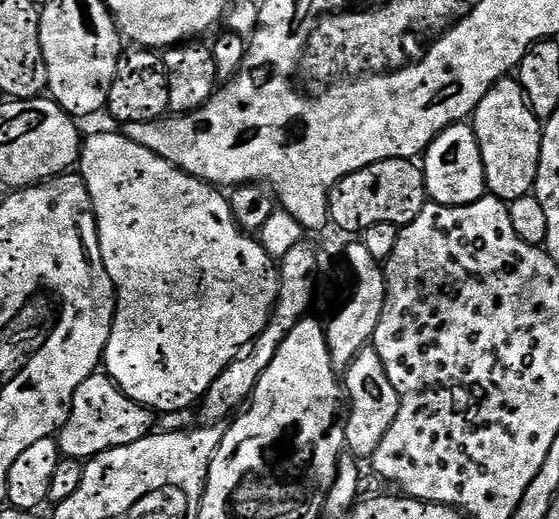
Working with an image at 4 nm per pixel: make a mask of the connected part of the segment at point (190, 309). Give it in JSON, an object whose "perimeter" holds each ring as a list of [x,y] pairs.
{"perimeter":[[[94,133],[90,138],[88,136],[81,142],[81,153],[76,164],[77,172],[81,173],[84,183],[88,187],[88,195],[92,199],[92,207],[94,208],[94,218],[96,219],[96,227],[98,228],[98,242],[100,243],[100,255],[104,267],[108,271],[108,275],[114,284],[116,294],[116,304],[114,306],[114,322],[110,328],[110,338],[106,344],[104,354],[104,372],[107,377],[113,379],[118,390],[124,395],[128,395],[128,399],[135,405],[142,405],[146,409],[153,411],[155,414],[161,413],[178,413],[181,409],[197,406],[201,402],[202,396],[208,391],[208,387],[212,387],[212,383],[220,375],[220,371],[224,371],[224,367],[228,367],[228,363],[232,363],[232,359],[243,352],[256,338],[266,330],[266,325],[270,321],[270,315],[274,312],[274,302],[278,299],[278,279],[279,270],[276,268],[275,262],[268,255],[268,251],[264,251],[261,240],[257,236],[251,235],[247,230],[240,228],[236,223],[236,219],[232,215],[232,207],[230,206],[229,196],[219,186],[209,185],[208,182],[200,180],[198,177],[188,175],[180,167],[176,167],[172,163],[168,163],[168,159],[164,159],[160,155],[156,155],[152,151],[148,151],[148,147],[144,147],[140,143],[136,143],[133,136],[122,133]]]}

